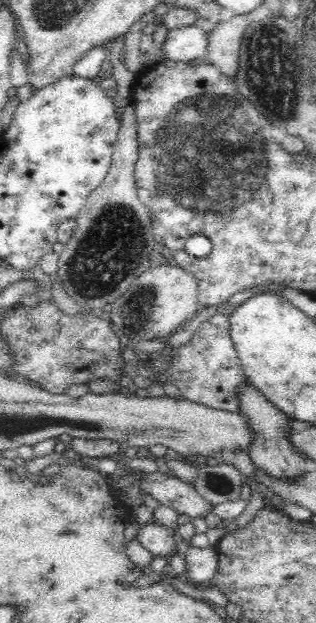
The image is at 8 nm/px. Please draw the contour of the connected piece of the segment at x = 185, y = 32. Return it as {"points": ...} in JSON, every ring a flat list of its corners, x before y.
{"points":[[194,24,192,26,176,27,175,29,170,28,160,49,164,51,164,59,170,59,174,62,194,63,206,54,207,44,207,34]]}

